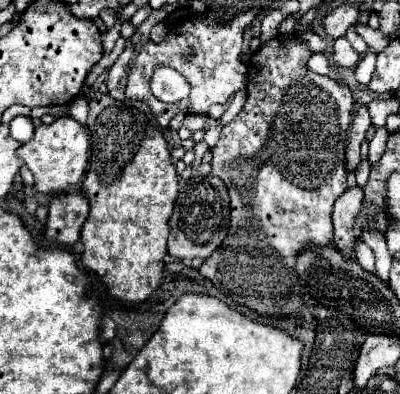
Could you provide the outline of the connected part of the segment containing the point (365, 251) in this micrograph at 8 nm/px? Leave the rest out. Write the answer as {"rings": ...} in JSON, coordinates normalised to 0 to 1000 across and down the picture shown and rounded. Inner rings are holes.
{"rings":[[[893,604],[893,614],[888,614],[888,655],[893,655],[893,665],[913,685],[938,690],[938,650],[933,650],[933,635],[903,604]]]}

